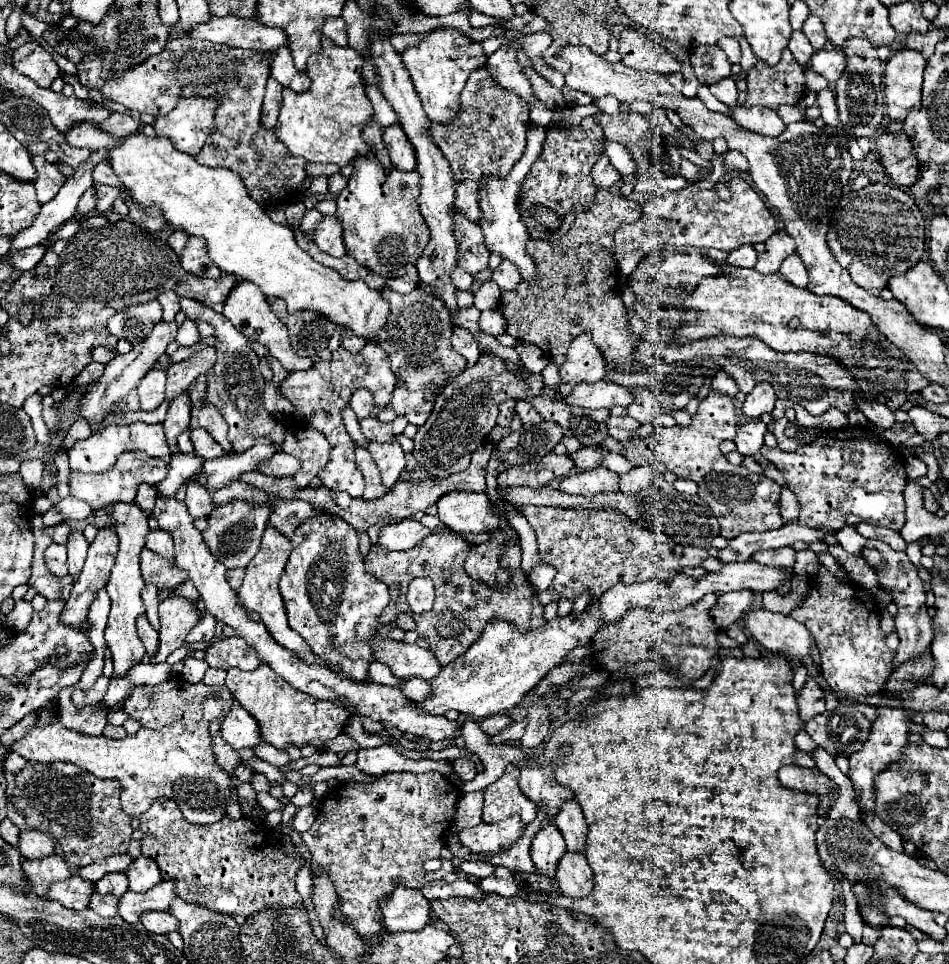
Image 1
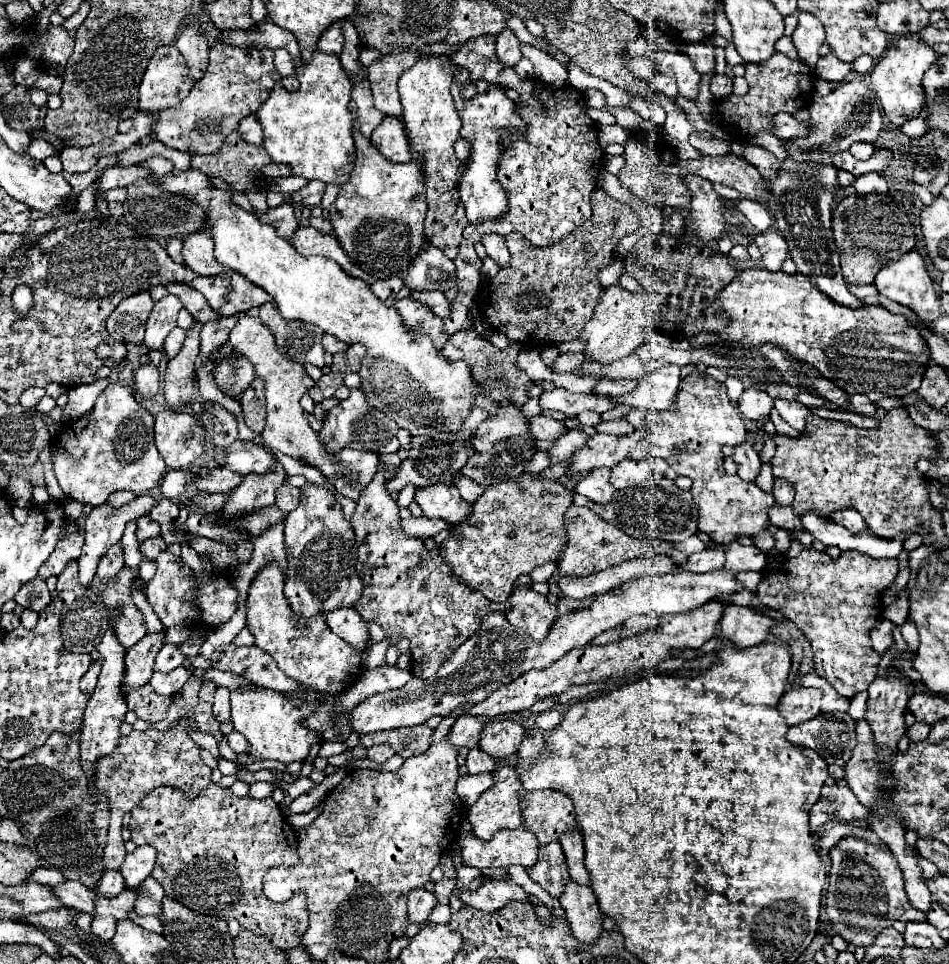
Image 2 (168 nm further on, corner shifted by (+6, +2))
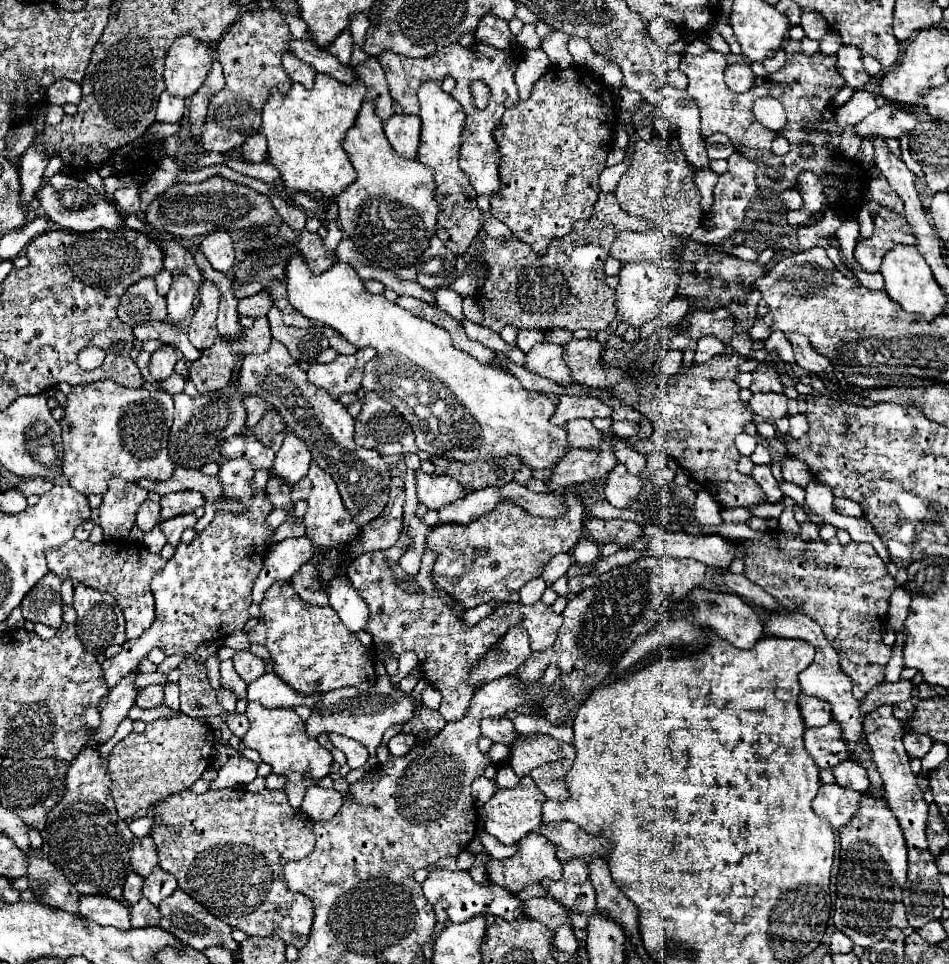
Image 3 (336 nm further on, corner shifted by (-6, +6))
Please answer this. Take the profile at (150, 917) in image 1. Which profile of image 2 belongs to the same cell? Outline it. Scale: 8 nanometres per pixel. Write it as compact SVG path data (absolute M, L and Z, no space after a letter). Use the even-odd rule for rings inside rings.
M148 877L140 887L138 887L138 899L136 899L136 915L138 917L146 917L146 915L156 915L160 917L160 909L162 909L162 897L164 897L164 889L162 885Z

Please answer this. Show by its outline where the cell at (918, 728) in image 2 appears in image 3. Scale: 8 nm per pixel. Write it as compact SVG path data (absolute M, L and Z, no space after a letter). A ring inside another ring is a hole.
M906 733L904 735L904 745L906 745L906 753L908 753L910 759L922 759L930 751L932 739L928 735Z

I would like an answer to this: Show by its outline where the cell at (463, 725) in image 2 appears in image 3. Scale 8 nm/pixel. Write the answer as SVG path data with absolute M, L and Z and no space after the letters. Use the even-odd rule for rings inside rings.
M488 717L482 721L482 735L492 739L494 743L510 745L518 733L514 729L514 723L508 717Z

